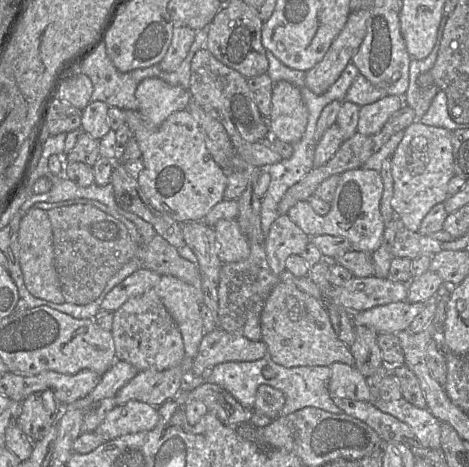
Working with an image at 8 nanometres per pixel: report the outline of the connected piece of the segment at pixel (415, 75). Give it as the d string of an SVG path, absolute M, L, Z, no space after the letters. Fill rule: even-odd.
M442 19L437 33L437 41L431 53L424 59L411 57L409 65L409 86L405 94L405 102L415 111L417 121L425 115L434 96L440 90L428 72L437 59L443 29L447 19Z

